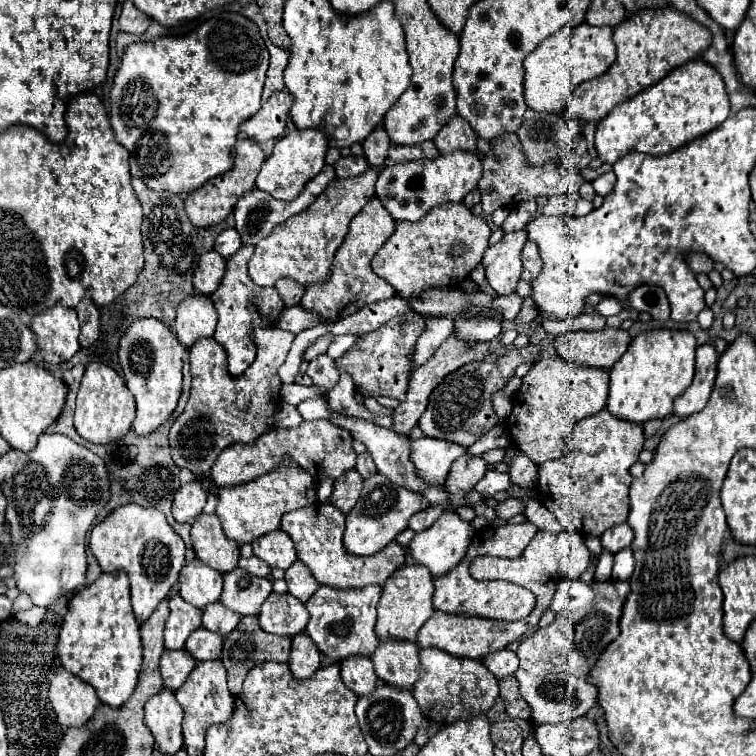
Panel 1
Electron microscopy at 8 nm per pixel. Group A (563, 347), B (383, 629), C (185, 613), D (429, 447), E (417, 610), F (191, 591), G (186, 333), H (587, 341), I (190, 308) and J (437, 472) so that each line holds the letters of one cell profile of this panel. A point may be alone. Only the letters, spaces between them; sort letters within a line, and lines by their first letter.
A H
B E
C
D J
F
G I

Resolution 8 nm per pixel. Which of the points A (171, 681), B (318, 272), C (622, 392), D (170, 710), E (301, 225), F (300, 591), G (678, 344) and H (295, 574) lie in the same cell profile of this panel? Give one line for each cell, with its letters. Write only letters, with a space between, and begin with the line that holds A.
A
B E
C G
D
F H

